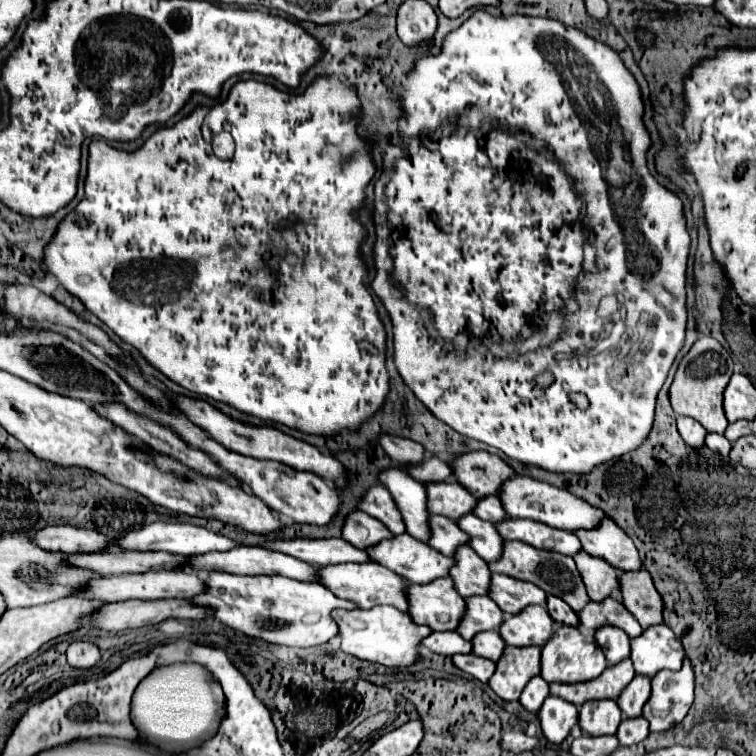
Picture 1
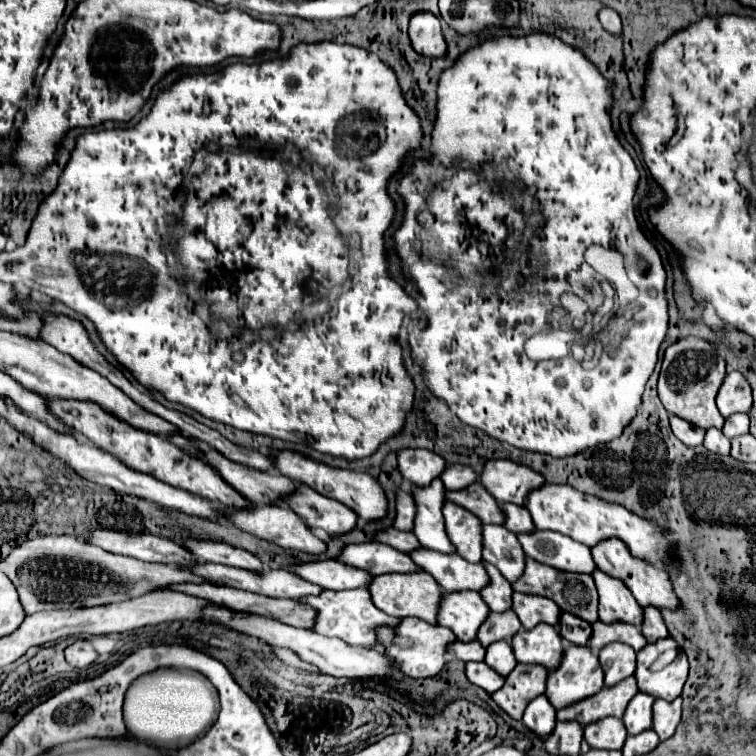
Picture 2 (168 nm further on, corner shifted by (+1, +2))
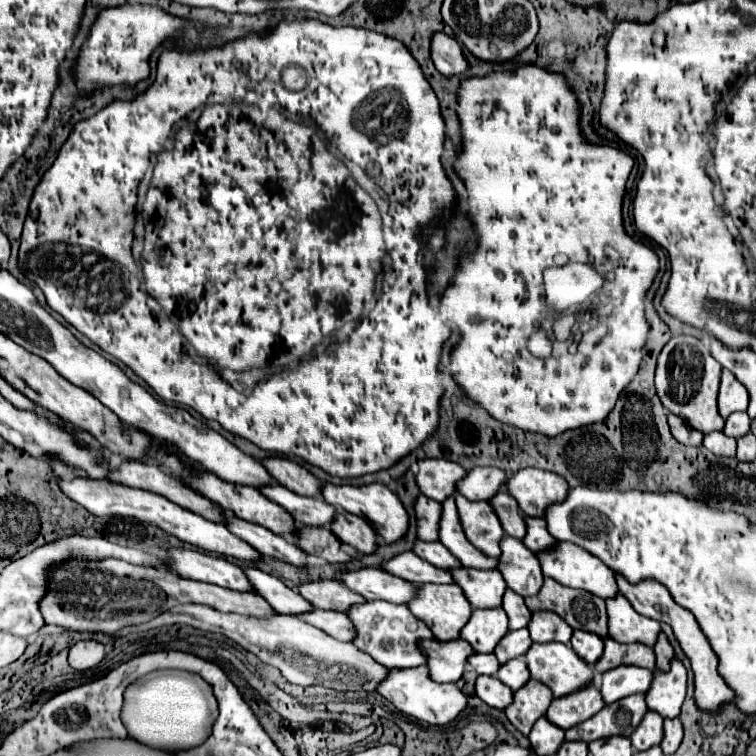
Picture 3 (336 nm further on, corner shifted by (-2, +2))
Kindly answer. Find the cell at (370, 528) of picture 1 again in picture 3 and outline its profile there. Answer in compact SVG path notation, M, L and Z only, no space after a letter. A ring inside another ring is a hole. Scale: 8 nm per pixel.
M417 540L415 542L415 548L413 552L427 560L429 564L441 568L441 570L455 570L455 568L461 568L461 562L441 544L441 542L421 542Z

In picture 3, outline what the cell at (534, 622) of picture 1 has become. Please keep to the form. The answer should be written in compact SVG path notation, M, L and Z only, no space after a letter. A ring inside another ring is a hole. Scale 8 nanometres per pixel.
M561 642L533 644L525 654L525 660L531 676L549 686L553 698L569 696L595 680L591 666Z

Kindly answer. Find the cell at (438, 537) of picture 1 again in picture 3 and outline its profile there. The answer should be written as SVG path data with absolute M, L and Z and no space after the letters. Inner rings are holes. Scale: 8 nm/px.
M455 496L457 510L467 540L487 556L501 556L499 542L505 536L501 522L489 502L471 502L465 496Z

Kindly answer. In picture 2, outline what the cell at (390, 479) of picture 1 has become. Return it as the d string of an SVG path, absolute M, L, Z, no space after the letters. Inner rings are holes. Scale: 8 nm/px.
M434 478L430 486L410 484L410 494L414 494L414 502L416 502L416 516L414 516L412 532L418 538L418 542L438 552L448 552L448 554L456 552L444 530L444 518L442 518L444 486L442 482Z

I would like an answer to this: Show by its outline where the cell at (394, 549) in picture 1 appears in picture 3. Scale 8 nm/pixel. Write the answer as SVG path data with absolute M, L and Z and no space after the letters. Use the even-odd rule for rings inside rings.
M457 568L451 572L455 582L465 590L467 600L473 608L499 608L505 594L505 580L499 570L477 570Z

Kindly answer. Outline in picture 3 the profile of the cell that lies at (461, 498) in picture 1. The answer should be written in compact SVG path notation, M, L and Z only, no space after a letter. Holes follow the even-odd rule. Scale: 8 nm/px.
M503 488L489 502L491 502L491 506L495 508L495 512L499 516L505 534L521 540L525 536L525 516L521 514L521 510L517 506L517 500L509 494L509 490Z

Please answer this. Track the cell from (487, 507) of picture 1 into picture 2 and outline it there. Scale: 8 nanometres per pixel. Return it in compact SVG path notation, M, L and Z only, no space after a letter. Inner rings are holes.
M502 504L502 510L506 510L506 522L504 528L508 528L514 534L520 532L532 532L534 522L530 518L530 512L524 506L514 506L514 504Z

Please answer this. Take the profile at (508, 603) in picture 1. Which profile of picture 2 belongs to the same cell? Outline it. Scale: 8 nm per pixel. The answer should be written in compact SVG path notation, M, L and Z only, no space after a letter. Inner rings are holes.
M514 592L512 610L516 612L524 628L534 628L538 622L548 622L556 626L560 616L560 608L554 600L534 594L522 594L522 592Z

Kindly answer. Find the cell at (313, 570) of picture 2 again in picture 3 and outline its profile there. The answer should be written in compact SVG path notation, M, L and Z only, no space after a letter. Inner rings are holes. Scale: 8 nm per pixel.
M361 568L357 572L343 572L341 582L361 594L365 600L385 600L391 604L409 604L417 588L411 582L405 582L385 570Z

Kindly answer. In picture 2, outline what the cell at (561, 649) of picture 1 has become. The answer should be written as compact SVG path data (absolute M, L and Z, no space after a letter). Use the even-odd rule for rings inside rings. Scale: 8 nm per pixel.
M568 646L562 666L548 674L546 696L554 708L570 706L596 694L604 686L604 674L598 658L588 646Z

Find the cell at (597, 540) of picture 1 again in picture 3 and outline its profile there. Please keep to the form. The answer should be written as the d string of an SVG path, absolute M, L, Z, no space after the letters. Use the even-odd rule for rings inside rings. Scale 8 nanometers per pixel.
M617 574L615 578L617 578L617 584L619 584L619 592L629 600L629 604L641 616L647 616L647 618L657 620L657 622L665 622L665 624L669 624L673 628L673 634L675 634L681 650L689 658L691 670L695 674L695 704L697 704L697 708L709 710L711 714L719 714L723 710L723 706L733 700L735 694L733 694L733 690L727 688L725 680L719 676L719 672L717 672L717 656L711 650L709 642L705 640L705 634L699 630L697 620L693 620L693 614L689 610L681 608L679 604L675 604L671 594L665 590L665 586L661 586L655 580L647 580L647 582L639 582L635 586L629 586L629 582L621 574Z

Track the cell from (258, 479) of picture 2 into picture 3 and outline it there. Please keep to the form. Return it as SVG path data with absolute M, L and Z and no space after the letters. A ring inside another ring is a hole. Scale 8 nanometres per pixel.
M269 484L261 492L269 500L283 506L295 518L297 526L325 526L325 524L331 524L337 514L337 508L327 504L323 498L297 496L297 494L291 494L281 484L273 484L273 486Z

